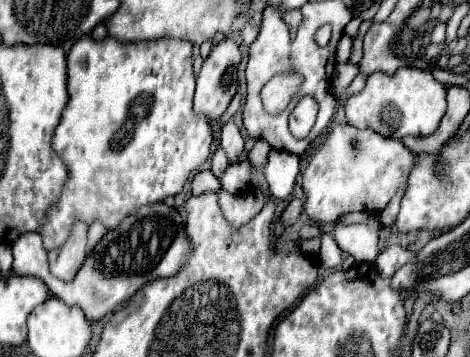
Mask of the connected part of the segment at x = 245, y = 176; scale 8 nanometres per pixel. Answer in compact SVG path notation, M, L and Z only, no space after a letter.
M248 162L230 164L230 166L222 172L222 176L218 178L218 180L220 180L220 188L226 190L226 192L230 192L230 194L240 192L242 188L246 188L246 184L248 184L248 180L250 180L250 172L252 172L252 168L250 168Z

